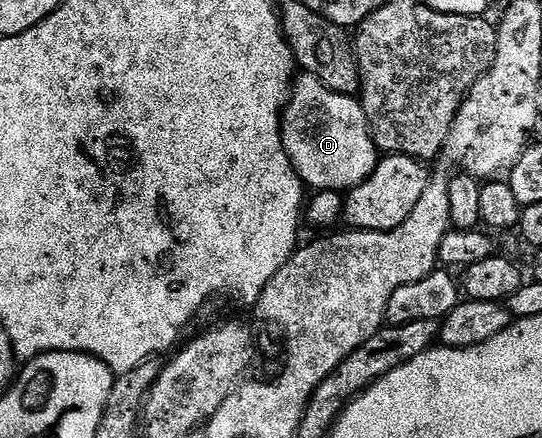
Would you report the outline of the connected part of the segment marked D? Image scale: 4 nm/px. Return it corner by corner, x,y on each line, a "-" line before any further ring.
302,73
290,89
289,100
281,116
281,139
283,148
302,183
309,188
314,186
312,189
317,192
354,190
356,186
363,184
363,180
373,175
379,161
379,151
377,145
373,143
373,133
360,101
352,94
336,94
315,76
307,73

